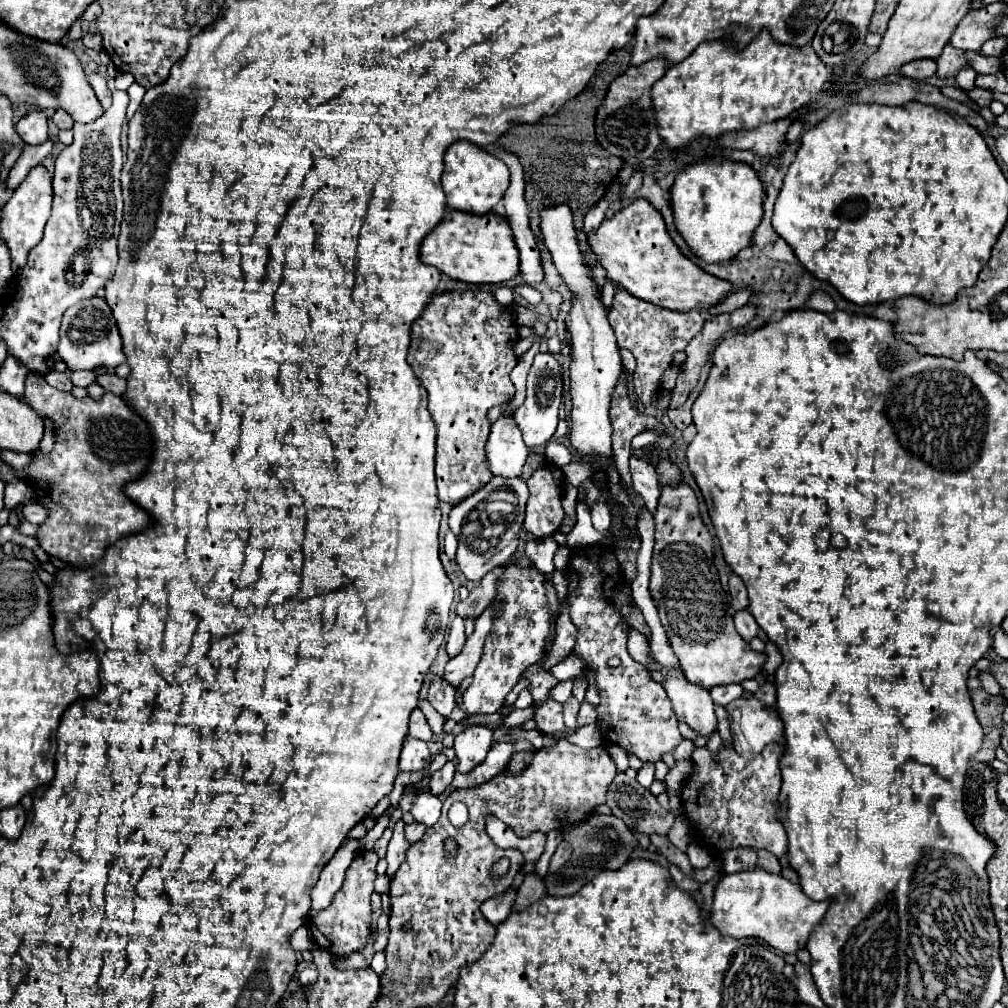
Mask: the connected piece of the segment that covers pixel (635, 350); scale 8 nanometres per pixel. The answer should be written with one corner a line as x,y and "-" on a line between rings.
617,289
609,309
609,323
615,331
617,345
627,347
637,359
637,367
633,371
633,391
637,401
643,407
651,407
655,395
661,391
661,375
673,363
673,355
677,351
685,351
687,343
691,343
691,339
701,331
705,319
699,311
679,313
663,309
641,301
623,289

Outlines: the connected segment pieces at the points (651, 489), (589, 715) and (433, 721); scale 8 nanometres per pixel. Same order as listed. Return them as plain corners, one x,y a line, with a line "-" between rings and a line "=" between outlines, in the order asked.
631,455
629,467
634,490
643,497
645,507
653,515
660,497
659,477
655,467
649,462
=
589,701
581,703
581,711
579,711
579,725
589,725
597,721
597,705
591,705
=
428,700
420,701
420,707
423,707
422,711
425,717
428,717
429,719
428,723
431,727
432,732
434,734
442,733
445,719
434,710
434,708

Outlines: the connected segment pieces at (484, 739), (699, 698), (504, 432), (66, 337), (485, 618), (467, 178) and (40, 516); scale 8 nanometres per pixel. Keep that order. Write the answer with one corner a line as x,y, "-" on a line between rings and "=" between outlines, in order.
473,725
459,735
455,735
455,753
459,757
457,771
467,773
481,761
485,761
491,745
493,745
493,733
495,729
489,729
485,725
=
653,655
651,665
665,675
665,691
673,703
673,709
681,721
685,721
689,727
693,727
699,735
709,737
717,729
717,717
715,717
715,703
711,699
711,693
707,689
695,687
693,683
687,683
687,677
683,675
683,669
667,669
663,667
=
511,399
501,403
501,415
491,425
491,433
487,439
487,459
493,475
515,477
521,475
521,467
529,455
527,445
523,443
519,427
515,427
515,419
511,409
=
93,297
85,301
83,305
73,305
63,315
61,323
61,343
57,349
57,355
67,363
69,369
97,369
97,367
117,367
121,363
127,363
127,355
121,345
119,327
115,323
115,317
111,315
111,307
105,299
=
493,599
491,605
487,607
487,611
483,611
483,615
479,615
479,619
475,619
475,631
473,635
467,639
463,651
459,655
455,655
447,667
445,667
445,673
443,677
453,685
453,687
459,687
459,683
473,675
481,655
483,655
483,643
487,641
487,635
491,631
491,623
495,619
495,611
493,607
499,607
499,599
=
459,141
453,143
445,153
445,171
441,183
447,197
447,205
451,209
485,215
493,211
493,207
499,203
505,189
509,187
509,169
501,159
493,157
481,147
475,147
471,141
=
29,503
29,505
23,505
23,509
21,509
21,513
23,513
23,517
27,519
27,521
31,521
31,523
43,523
45,519
47,519
47,511
39,505
39,503

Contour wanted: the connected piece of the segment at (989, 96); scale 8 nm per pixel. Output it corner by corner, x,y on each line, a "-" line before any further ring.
975,87
973,91
969,91
969,97
979,105
979,107
989,107
989,103
993,101
993,93
987,89
979,89

